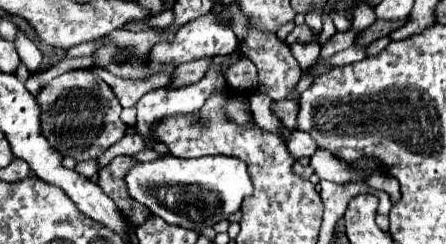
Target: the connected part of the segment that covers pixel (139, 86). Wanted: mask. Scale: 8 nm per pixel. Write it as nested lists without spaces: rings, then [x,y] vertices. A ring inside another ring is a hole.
[[[92,68],[92,70],[114,90],[114,94],[118,96],[118,100],[120,100],[120,104],[122,104],[124,108],[136,106],[138,100],[140,100],[148,90],[166,86],[166,76],[162,76],[162,74],[148,76],[146,79],[133,80],[119,78],[105,71],[104,68]]]

